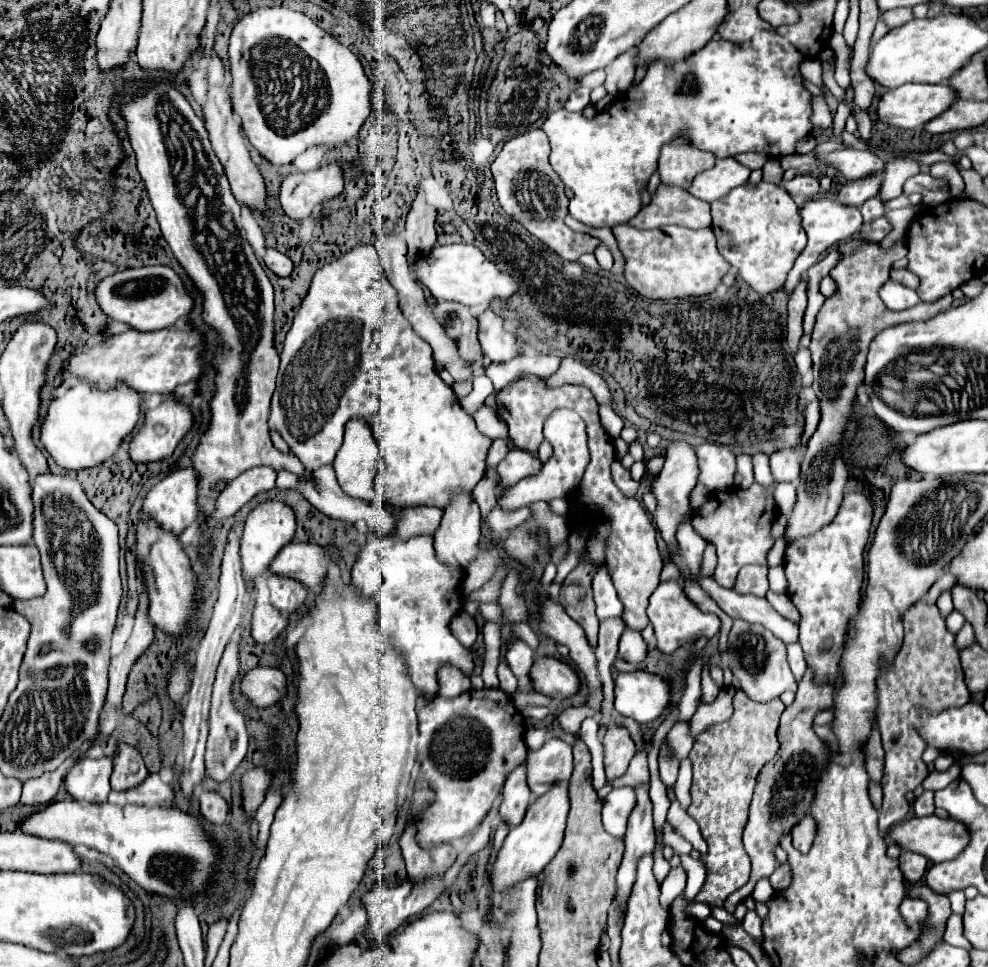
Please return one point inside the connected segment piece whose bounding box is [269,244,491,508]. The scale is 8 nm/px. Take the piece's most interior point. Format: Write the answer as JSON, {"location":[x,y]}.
{"location":[350,352]}

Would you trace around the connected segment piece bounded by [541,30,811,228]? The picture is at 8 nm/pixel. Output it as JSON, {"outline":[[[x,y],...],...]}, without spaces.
{"outline":[[[773,30],[757,32],[745,46],[737,46],[727,40],[711,40],[705,48],[697,50],[693,56],[689,56],[689,60],[681,64],[651,64],[641,84],[623,94],[625,100],[613,102],[607,112],[597,114],[593,120],[583,118],[579,112],[567,112],[565,108],[549,114],[541,128],[545,134],[549,134],[551,140],[553,170],[575,194],[569,202],[571,216],[593,228],[615,226],[631,220],[641,210],[639,190],[657,170],[661,144],[673,140],[673,136],[677,136],[683,128],[687,128],[689,138],[697,148],[713,152],[717,158],[737,156],[743,152],[765,152],[773,158],[793,154],[795,142],[811,132],[811,94],[801,84],[801,60],[803,56],[797,52],[797,48],[793,48]]]}

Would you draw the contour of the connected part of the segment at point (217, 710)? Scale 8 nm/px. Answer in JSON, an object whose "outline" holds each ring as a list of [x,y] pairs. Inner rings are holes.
{"outline":[[[233,638],[231,644],[225,648],[223,658],[219,662],[217,668],[217,678],[213,684],[213,700],[211,700],[211,716],[209,716],[209,740],[207,740],[207,752],[205,752],[205,770],[207,776],[213,778],[215,782],[225,782],[233,770],[241,764],[241,760],[247,754],[247,742],[249,742],[249,734],[245,728],[245,720],[243,714],[239,710],[239,706],[235,706],[233,702],[233,682],[237,680],[237,672],[239,672],[239,658],[237,658],[237,644],[239,640]]]}

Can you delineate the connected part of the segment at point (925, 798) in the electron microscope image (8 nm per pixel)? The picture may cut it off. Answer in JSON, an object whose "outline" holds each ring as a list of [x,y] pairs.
{"outline":[[[923,792],[923,794],[915,800],[913,808],[915,808],[915,814],[917,814],[917,816],[931,816],[933,810],[935,810],[935,806],[933,806],[933,792]]]}

